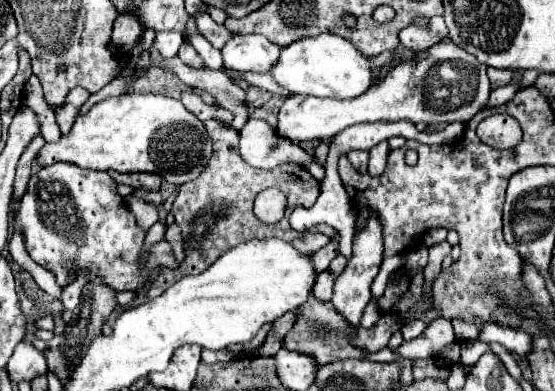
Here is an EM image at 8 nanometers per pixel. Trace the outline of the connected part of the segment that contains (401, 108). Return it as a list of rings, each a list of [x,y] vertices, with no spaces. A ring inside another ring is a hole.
[[[442,42],[426,52],[412,54],[412,58],[398,62],[388,70],[384,78],[376,78],[374,84],[358,98],[338,100],[338,98],[316,98],[316,96],[290,96],[278,112],[278,132],[292,142],[322,140],[332,138],[340,130],[360,124],[360,122],[398,122],[410,120],[414,124],[422,122],[426,126],[468,122],[476,112],[480,112],[490,98],[490,82],[486,76],[486,64],[480,64],[472,54],[456,48],[452,42]],[[442,66],[454,68],[448,76],[450,80],[436,80]],[[432,88],[446,88],[446,98],[432,98]]]

